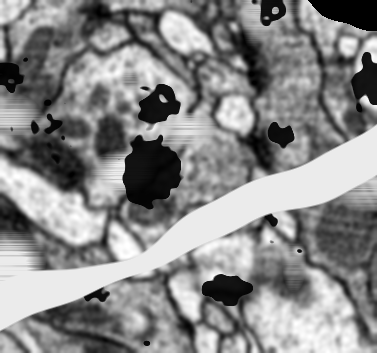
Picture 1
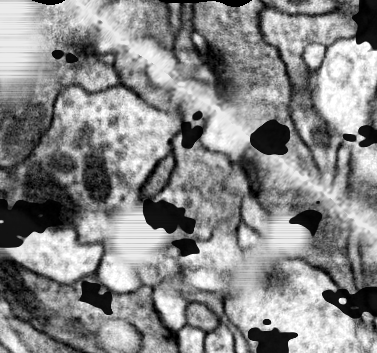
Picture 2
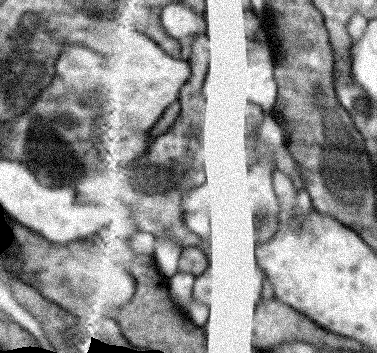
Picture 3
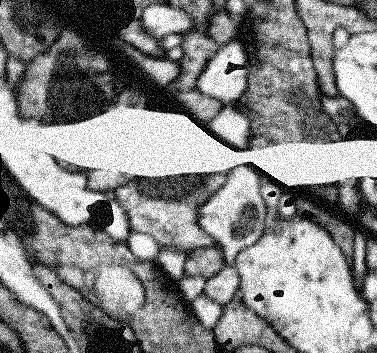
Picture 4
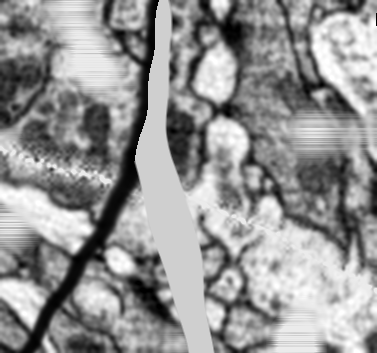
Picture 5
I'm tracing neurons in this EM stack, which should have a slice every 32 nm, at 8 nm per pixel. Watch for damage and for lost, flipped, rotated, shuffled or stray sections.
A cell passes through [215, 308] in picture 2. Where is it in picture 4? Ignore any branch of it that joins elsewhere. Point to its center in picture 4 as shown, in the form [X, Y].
[162, 195]

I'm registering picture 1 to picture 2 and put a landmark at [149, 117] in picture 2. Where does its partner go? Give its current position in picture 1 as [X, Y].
[168, 79]

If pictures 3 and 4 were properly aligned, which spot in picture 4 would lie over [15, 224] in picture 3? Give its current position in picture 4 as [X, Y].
[34, 203]

